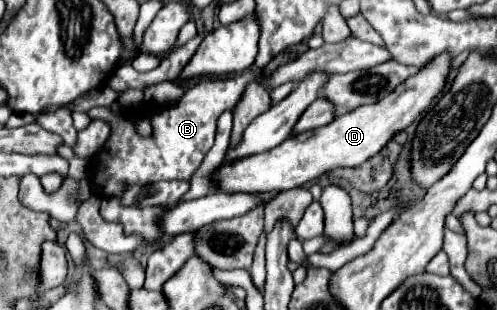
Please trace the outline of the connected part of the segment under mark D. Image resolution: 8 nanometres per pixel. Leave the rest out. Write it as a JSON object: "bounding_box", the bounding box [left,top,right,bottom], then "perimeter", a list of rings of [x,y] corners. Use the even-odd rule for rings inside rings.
{"bounding_box":[216,55,450,193],"perimeter":[[[440,55],[430,61],[418,75],[404,81],[396,87],[388,99],[382,99],[372,105],[358,107],[356,111],[344,113],[336,117],[332,123],[318,127],[314,131],[304,131],[296,137],[288,137],[284,143],[276,145],[272,151],[264,151],[260,155],[252,155],[252,159],[240,159],[240,163],[232,163],[232,167],[224,167],[224,163],[216,169],[220,171],[220,191],[228,193],[248,193],[248,191],[282,191],[302,187],[318,179],[320,175],[336,169],[336,167],[356,167],[376,155],[394,133],[406,129],[420,113],[424,113],[432,99],[438,97],[444,89],[444,81],[448,77],[450,57]]]}

